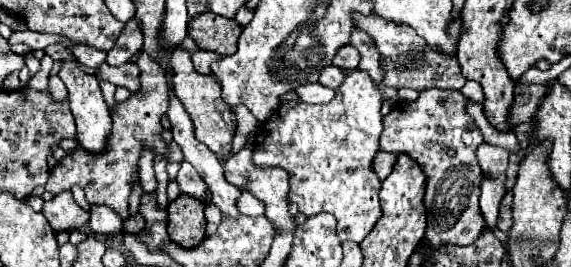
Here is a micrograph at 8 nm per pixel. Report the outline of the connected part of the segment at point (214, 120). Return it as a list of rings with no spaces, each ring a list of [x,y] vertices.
[[[176,48],[176,52],[172,52],[170,56],[170,68],[174,72],[174,90],[176,96],[182,100],[186,112],[190,114],[192,122],[194,122],[194,134],[196,140],[200,140],[202,144],[206,144],[220,162],[226,162],[226,158],[232,154],[232,138],[234,138],[234,128],[236,128],[236,120],[234,120],[234,110],[224,102],[222,98],[222,88],[216,80],[216,76],[208,74],[198,74],[192,68],[192,60],[190,54]]]

